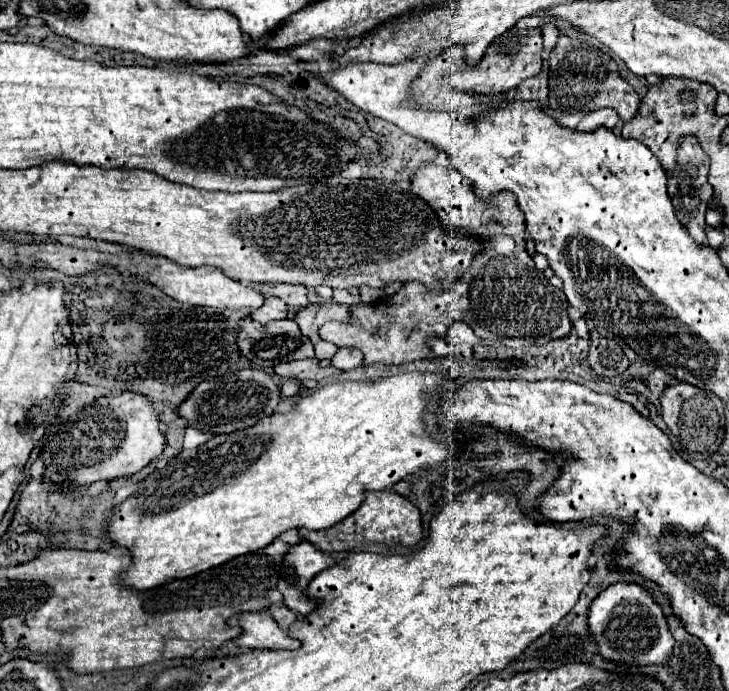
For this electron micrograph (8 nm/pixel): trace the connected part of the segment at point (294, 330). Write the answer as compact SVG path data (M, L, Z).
M244 318L236 336L240 352L252 360L256 366L276 366L278 362L290 362L290 360L302 360L302 358L314 358L312 344L302 336L298 324L294 320L276 320L268 324L258 324L252 318Z

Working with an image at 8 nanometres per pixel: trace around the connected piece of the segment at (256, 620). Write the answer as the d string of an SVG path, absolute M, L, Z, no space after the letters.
M268 610L260 612L242 612L236 616L238 626L242 628L242 634L234 640L240 648L266 648L266 650L298 650L300 642L290 638L272 616L268 616Z

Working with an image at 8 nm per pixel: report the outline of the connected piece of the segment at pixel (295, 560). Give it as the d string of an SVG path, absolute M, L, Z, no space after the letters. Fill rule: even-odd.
M300 540L300 544L288 548L282 558L278 582L278 590L284 596L284 604L302 616L310 614L316 604L304 598L304 590L316 574L320 574L332 564L334 560L328 554L316 550L308 540Z

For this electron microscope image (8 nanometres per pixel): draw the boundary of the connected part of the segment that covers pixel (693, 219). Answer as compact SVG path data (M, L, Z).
M694 136L680 140L678 166L676 166L674 176L668 180L668 194L670 194L670 200L674 204L678 222L688 230L688 234L694 238L696 244L706 244L704 214L706 214L708 200L710 200L710 194L712 194L712 188L710 188L710 184L706 180L708 178L708 166L710 166L710 158L700 148L700 144L698 144L698 140Z

